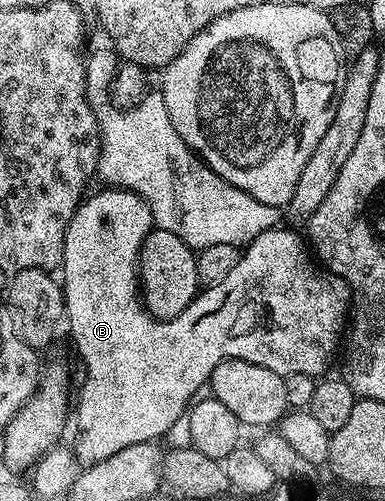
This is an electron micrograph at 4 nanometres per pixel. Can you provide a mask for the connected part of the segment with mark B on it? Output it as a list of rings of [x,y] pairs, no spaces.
[[[101,188],[98,194],[90,193],[78,206],[77,211],[71,216],[71,224],[67,224],[65,233],[65,247],[63,260],[59,267],[60,277],[63,279],[63,293],[65,295],[64,321],[69,322],[69,334],[77,345],[77,354],[85,365],[85,379],[81,382],[81,395],[75,398],[75,414],[77,410],[77,443],[72,443],[71,449],[82,467],[93,466],[99,460],[107,460],[107,456],[115,456],[122,448],[131,444],[139,444],[146,440],[164,439],[167,428],[179,420],[179,416],[187,413],[191,403],[198,397],[197,382],[208,383],[211,372],[221,362],[228,358],[247,360],[247,364],[259,364],[259,368],[271,368],[271,372],[282,376],[298,374],[317,378],[324,375],[333,358],[333,353],[338,353],[343,342],[343,331],[347,326],[347,319],[351,314],[351,295],[349,285],[337,274],[330,274],[315,261],[314,255],[307,249],[307,242],[293,230],[274,228],[255,236],[255,240],[244,247],[235,268],[229,275],[213,285],[206,285],[194,298],[193,303],[179,316],[174,318],[155,318],[143,305],[141,288],[139,285],[139,263],[141,260],[141,246],[147,240],[149,231],[154,229],[151,208],[143,201],[141,195],[120,188]]]

